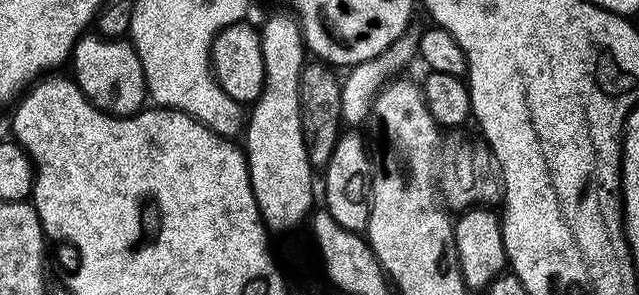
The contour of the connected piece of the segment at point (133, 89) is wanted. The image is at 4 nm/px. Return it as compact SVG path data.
M96 32L85 33L83 38L76 41L72 50L71 66L74 81L84 97L90 99L102 112L116 118L131 118L133 114L145 109L150 98L147 82L144 79L142 61L130 41L103 38Z

